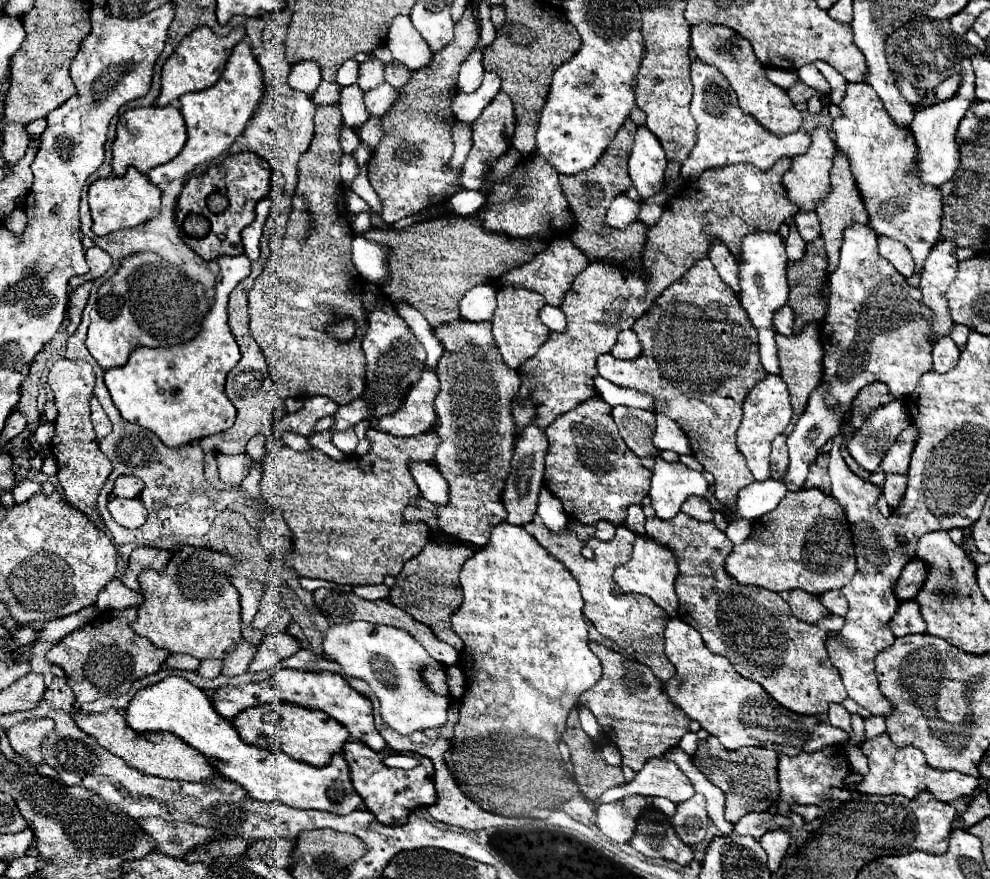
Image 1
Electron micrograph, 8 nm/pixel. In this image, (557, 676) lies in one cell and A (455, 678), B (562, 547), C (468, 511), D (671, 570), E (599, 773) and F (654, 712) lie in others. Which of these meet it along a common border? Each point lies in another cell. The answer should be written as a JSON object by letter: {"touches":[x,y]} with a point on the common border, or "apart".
{"A":{"touches":[464,678]},"B":{"touches":[558,560]},"C":{"touches":[491,532]},"D":"apart","E":{"touches":[581,790]},"F":{"touches":[601,672]}}

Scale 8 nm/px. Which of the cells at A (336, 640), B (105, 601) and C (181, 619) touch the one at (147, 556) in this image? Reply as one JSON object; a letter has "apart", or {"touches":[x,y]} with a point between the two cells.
{"A":"apart","B":{"touches":[129,587]},"C":{"touches":[153,570]}}

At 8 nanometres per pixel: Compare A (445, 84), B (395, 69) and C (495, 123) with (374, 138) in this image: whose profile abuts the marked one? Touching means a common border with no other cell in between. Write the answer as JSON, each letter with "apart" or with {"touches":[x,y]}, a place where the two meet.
{"A":{"touches":[383,136]},"B":"apart","C":"apart"}

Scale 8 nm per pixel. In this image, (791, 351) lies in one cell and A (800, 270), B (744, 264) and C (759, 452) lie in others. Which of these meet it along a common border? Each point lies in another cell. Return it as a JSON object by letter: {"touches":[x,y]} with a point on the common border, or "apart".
{"A":{"touches":[805,324]},"B":{"touches":[777,354]},"C":{"touches":[789,399]}}

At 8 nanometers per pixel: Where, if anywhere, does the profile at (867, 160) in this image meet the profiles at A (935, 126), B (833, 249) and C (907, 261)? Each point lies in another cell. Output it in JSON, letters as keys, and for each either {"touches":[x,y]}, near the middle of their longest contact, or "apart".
{"A":{"touches":[919,160]},"B":{"touches":[855,185]},"C":{"touches":[904,246]}}

